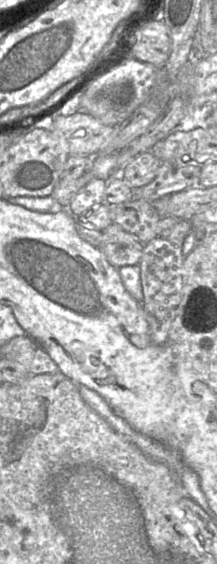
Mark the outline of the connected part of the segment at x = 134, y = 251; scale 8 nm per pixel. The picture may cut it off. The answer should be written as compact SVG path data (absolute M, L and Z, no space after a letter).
M112 223L102 231L102 242L99 249L108 262L120 268L137 265L142 256L144 244L133 234L125 231L120 225Z

